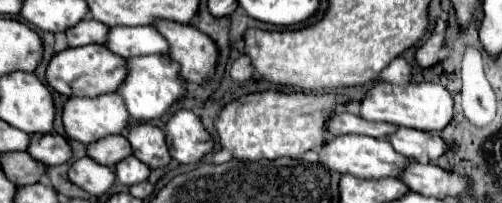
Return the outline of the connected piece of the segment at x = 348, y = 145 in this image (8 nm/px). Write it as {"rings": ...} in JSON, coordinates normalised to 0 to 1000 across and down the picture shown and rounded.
{"rings":[[[669,670],[645,700],[637,729],[637,808],[645,808],[653,837],[665,847],[693,847],[713,877],[793,877],[801,837],[817,808],[817,778],[793,759],[785,729],[777,729],[777,700],[769,690],[745,690],[737,670]]]}

